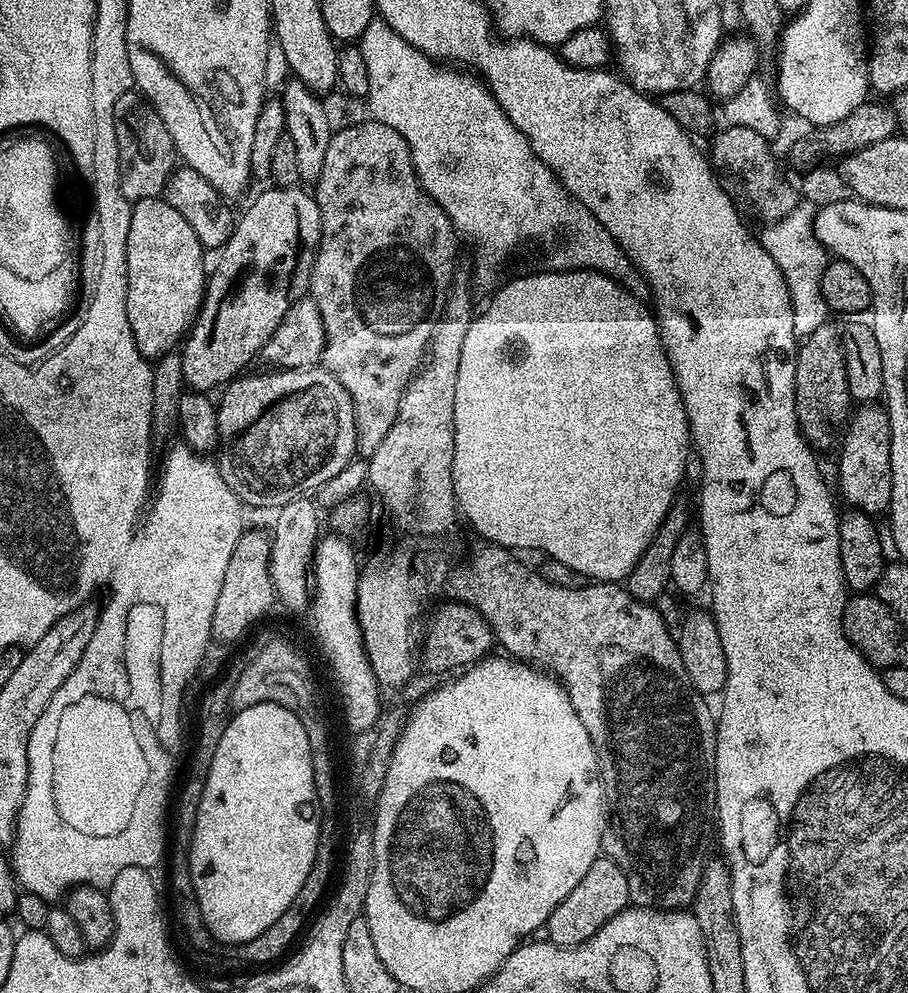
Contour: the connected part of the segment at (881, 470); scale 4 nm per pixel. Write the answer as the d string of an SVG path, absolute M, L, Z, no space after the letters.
M879 403L857 407L847 421L847 428L848 430L844 434L844 445L840 448L840 492L844 495L845 502L848 503L847 507L867 514L877 514L876 512L887 513L888 506L892 502L892 467L890 466L890 438L892 435L890 434L890 418L888 417L887 407L881 406Z

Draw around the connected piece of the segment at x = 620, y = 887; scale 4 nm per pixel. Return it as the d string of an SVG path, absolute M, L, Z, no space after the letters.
M598 859L594 866L590 866L590 870L586 870L582 882L578 882L578 886L574 886L574 890L570 890L570 894L566 894L558 906L554 906L546 925L547 939L559 948L572 948L598 934L598 930L602 930L610 918L623 912L629 904L626 874L622 874L622 870L612 860Z

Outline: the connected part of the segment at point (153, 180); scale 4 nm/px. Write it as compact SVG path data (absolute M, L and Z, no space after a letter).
M136 90L122 94L122 98L114 102L114 118L122 194L133 202L163 197L166 182L178 166L176 147L170 138L170 130L166 130L162 118L158 118L154 106Z

